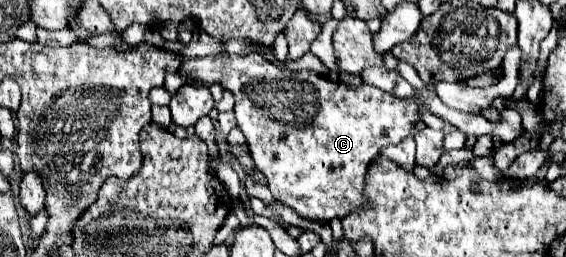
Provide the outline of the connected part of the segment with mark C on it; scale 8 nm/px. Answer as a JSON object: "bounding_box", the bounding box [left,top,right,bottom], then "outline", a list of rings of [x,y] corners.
{"bounding_box":[180,52,524,222],"outline":[[[254,52],[254,54],[248,54],[248,56],[228,54],[228,56],[192,58],[192,60],[186,60],[186,62],[180,66],[180,74],[182,74],[188,82],[192,82],[192,84],[196,84],[196,82],[198,82],[198,84],[220,82],[224,88],[228,88],[228,90],[234,92],[234,96],[236,96],[234,112],[236,112],[238,128],[240,128],[242,134],[246,136],[246,142],[248,142],[248,148],[250,148],[250,156],[252,156],[256,168],[268,178],[268,188],[270,188],[270,192],[274,194],[276,200],[280,200],[280,202],[284,202],[286,206],[290,206],[292,210],[296,210],[298,216],[306,218],[306,220],[312,220],[312,222],[314,222],[314,220],[316,220],[316,222],[330,222],[332,218],[344,218],[346,214],[350,214],[352,210],[356,210],[356,208],[364,202],[362,186],[364,186],[364,176],[366,176],[366,170],[368,170],[370,162],[374,162],[374,158],[378,158],[382,146],[386,146],[386,144],[394,144],[394,142],[400,142],[402,138],[406,138],[406,136],[410,134],[414,122],[418,120],[418,110],[420,110],[420,108],[428,108],[428,110],[430,110],[432,114],[436,114],[438,118],[442,118],[442,120],[454,124],[454,126],[456,126],[458,130],[462,130],[466,136],[482,136],[482,134],[490,134],[490,136],[498,136],[502,142],[512,142],[514,138],[518,138],[518,136],[524,134],[524,124],[522,124],[522,118],[520,118],[518,110],[508,110],[508,108],[506,108],[506,110],[502,112],[502,116],[500,116],[498,122],[490,122],[490,120],[486,120],[486,118],[480,116],[480,114],[464,114],[464,112],[458,112],[458,110],[454,110],[454,108],[448,108],[446,104],[440,102],[440,98],[436,96],[436,92],[430,92],[430,90],[418,90],[418,96],[416,96],[416,98],[398,98],[398,96],[394,96],[394,94],[388,94],[388,92],[384,92],[384,90],[380,90],[380,88],[374,88],[374,86],[368,86],[368,84],[362,84],[362,86],[350,90],[350,88],[346,88],[344,84],[340,84],[340,82],[330,82],[326,76],[320,76],[320,74],[316,74],[316,72],[312,72],[312,76],[310,76],[312,80],[310,80],[310,78],[302,78],[300,72],[296,72],[296,80],[292,80],[290,76],[286,76],[288,70],[280,70],[280,68],[276,68],[274,64],[270,64],[268,60],[264,60],[264,58],[262,58],[260,54],[256,54],[256,52]]]}

